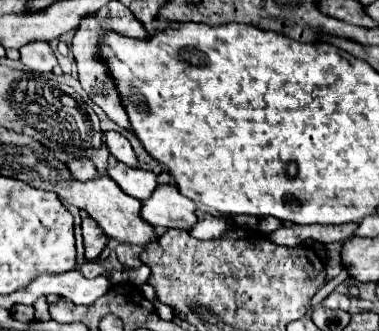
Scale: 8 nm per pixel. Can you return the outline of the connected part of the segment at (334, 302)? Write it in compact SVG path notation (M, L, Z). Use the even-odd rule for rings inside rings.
M329 293L325 299L323 299L323 305L329 307L329 309L343 309L343 311L349 311L349 297L343 295L343 293Z

